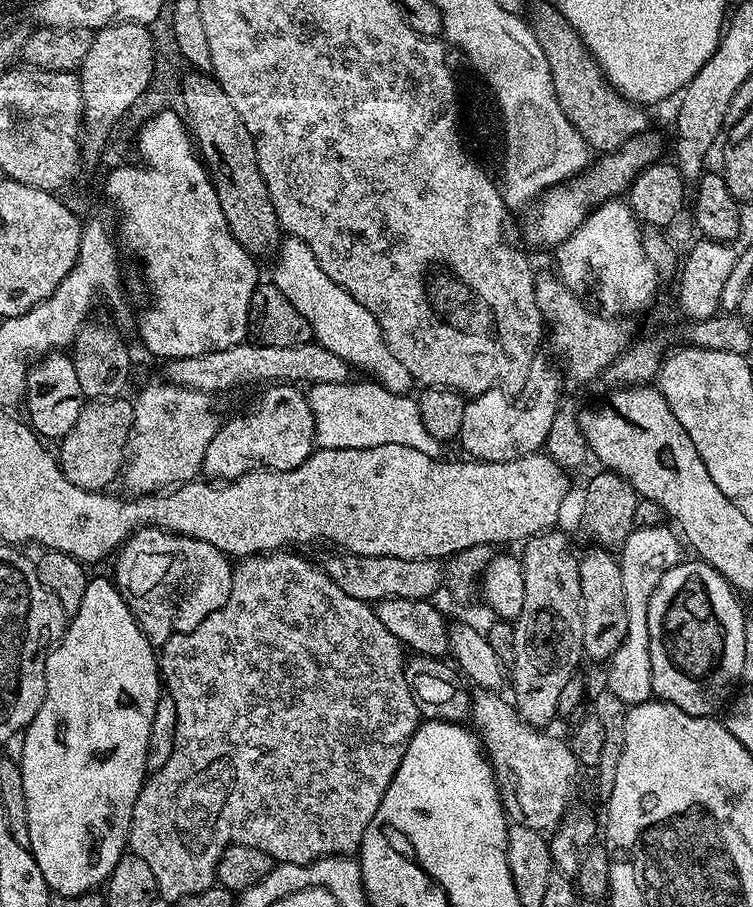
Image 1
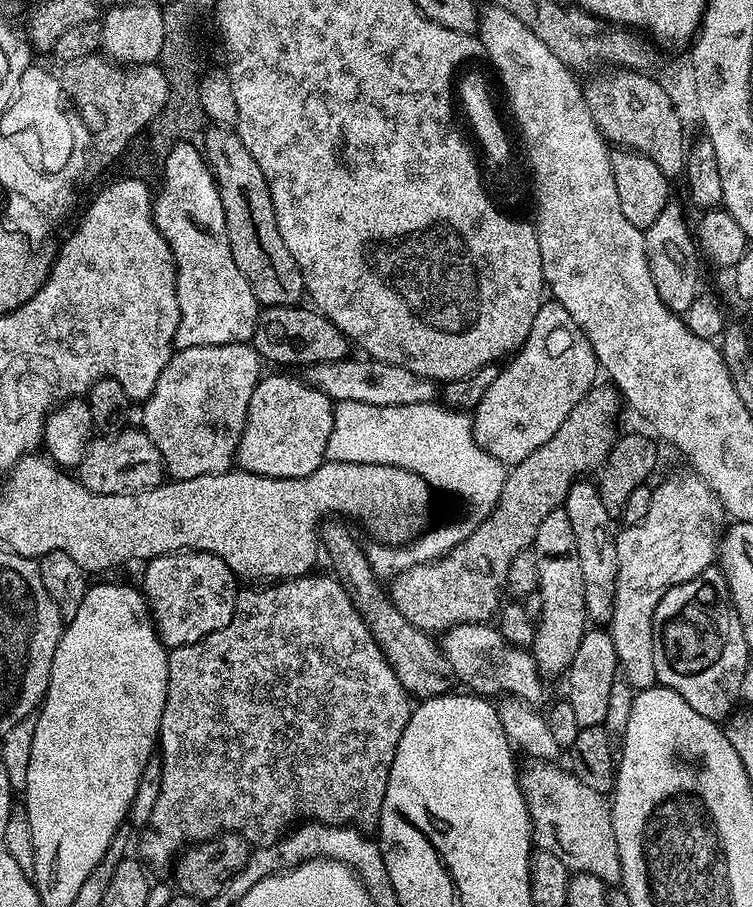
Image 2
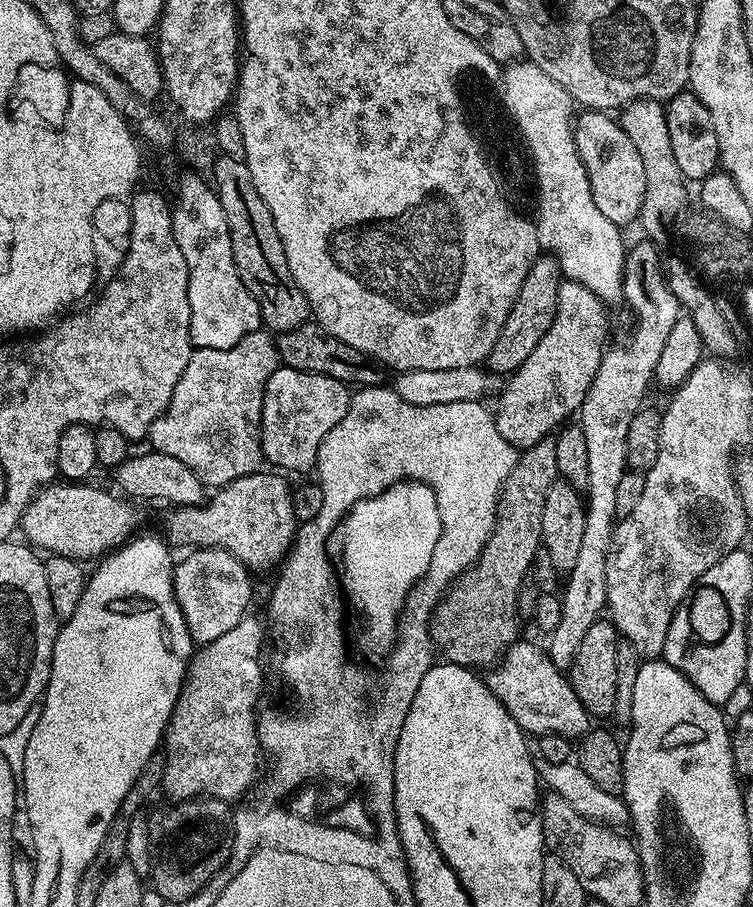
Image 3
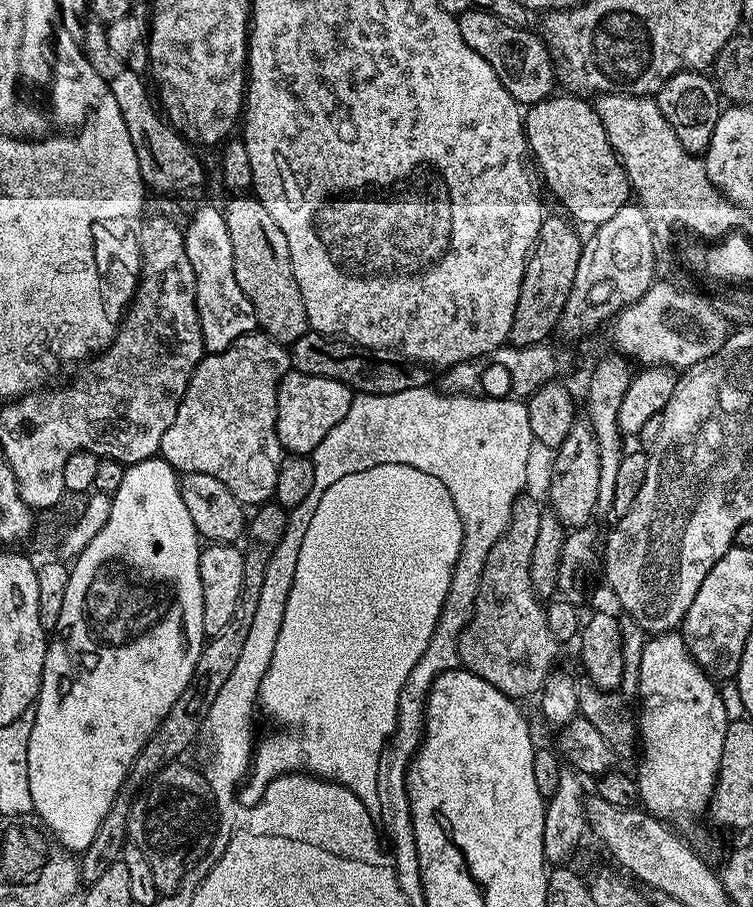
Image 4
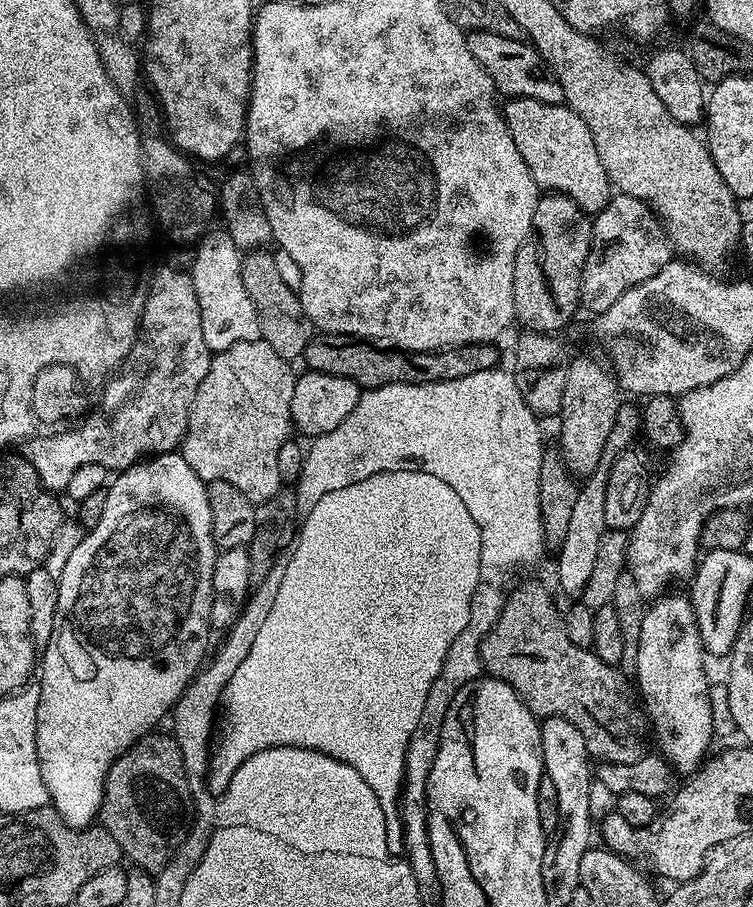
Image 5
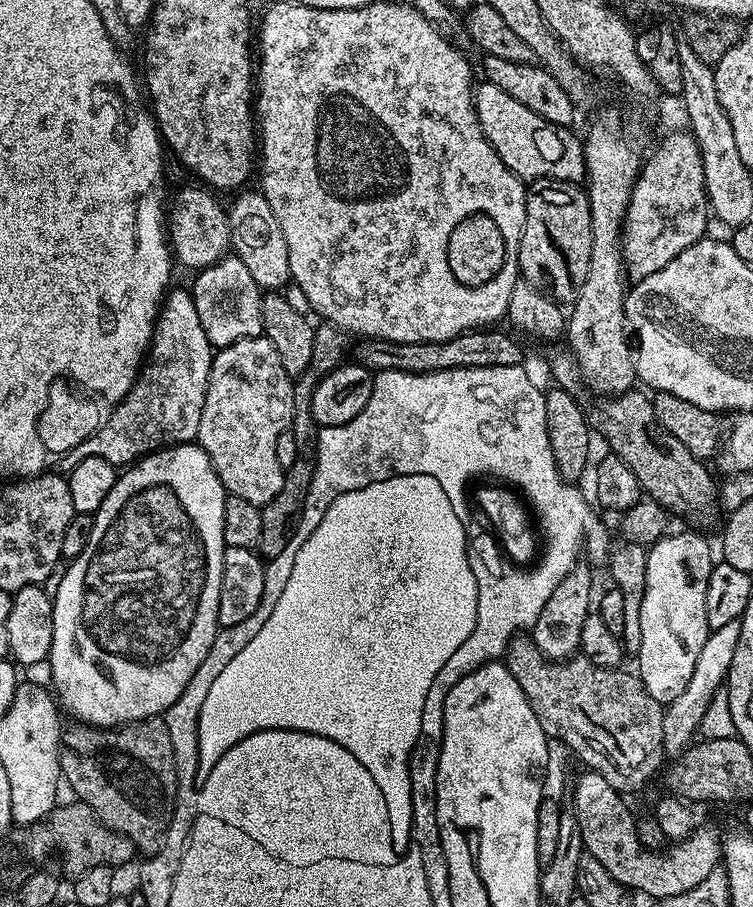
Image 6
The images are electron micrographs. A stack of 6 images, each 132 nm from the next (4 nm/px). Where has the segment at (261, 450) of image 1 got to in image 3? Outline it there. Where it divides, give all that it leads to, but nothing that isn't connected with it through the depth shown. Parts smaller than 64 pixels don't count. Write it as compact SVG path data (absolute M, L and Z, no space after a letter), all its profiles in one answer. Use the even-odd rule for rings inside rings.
M277 366L266 382L262 402L260 441L264 459L269 465L288 472L312 472L318 458L322 438L346 418L350 403L349 385L326 374L314 374ZM272 463L272 464L271 464ZM280 467L280 468L279 468ZM288 471L288 472L287 472Z

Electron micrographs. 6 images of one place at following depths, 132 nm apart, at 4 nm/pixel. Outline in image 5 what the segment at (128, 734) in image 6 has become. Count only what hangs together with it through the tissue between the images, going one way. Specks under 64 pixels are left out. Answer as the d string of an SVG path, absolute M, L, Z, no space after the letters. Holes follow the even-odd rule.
M153 730L117 758L104 779L104 801L100 803L99 823L110 834L114 834L121 853L127 859L129 856L135 867L145 868L153 874L171 860L176 848L182 846L192 829L193 800L191 787L188 785L186 762L182 758L183 750L178 746L175 736L163 736L160 730Z

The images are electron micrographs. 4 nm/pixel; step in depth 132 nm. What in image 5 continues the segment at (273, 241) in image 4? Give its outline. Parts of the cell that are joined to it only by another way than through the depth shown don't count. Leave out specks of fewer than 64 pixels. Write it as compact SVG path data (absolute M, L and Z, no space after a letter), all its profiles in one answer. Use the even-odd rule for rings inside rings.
M252 250L242 259L242 283L246 286L246 294L250 294L250 302L254 302L254 310L260 323L260 339L265 340L284 360L296 362L303 357L306 346L314 335L314 325L309 320L306 310L302 310L299 295L286 282L282 282L275 265L275 255L268 250Z

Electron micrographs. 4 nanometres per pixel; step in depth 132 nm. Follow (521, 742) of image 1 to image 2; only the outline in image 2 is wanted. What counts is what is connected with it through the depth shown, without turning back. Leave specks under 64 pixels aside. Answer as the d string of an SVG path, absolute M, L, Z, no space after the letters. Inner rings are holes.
M528 758L518 768L520 788L532 819L535 847L541 852L558 854L573 873L594 874L594 878L602 878L606 885L619 885L622 862L614 838L609 797L598 790L590 790L586 782L579 780L567 767L560 766L550 760Z

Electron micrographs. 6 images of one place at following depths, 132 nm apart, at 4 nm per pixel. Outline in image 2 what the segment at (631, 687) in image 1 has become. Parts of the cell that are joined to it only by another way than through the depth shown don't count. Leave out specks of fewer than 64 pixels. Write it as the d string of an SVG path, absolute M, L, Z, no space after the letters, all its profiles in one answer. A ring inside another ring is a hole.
M695 470L672 472L660 485L652 488L650 510L642 522L627 525L616 537L618 550L618 578L616 579L616 605L612 607L610 631L614 650L618 654L619 671L633 689L650 688L657 683L654 666L654 610L662 602L662 594L708 568L718 556L718 541L725 531L726 513L714 490Z

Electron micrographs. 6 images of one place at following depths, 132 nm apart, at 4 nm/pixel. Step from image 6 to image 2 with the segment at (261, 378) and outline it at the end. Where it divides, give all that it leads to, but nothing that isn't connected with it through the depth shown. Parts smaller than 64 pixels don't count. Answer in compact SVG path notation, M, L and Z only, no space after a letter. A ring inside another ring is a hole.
M248 342L190 346L173 351L170 362L166 362L166 370L158 374L154 390L142 404L142 430L154 442L154 446L158 446L167 475L171 479L189 480L199 476L211 476L217 472L227 472L233 467L246 426L246 414L250 410L250 394L254 394L256 383L262 378L260 367L260 355Z

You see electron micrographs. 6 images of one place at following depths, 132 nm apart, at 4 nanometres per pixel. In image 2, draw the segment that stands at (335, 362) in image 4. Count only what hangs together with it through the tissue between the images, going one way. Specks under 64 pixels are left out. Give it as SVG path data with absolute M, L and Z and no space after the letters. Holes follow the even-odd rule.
M286 306L265 307L256 319L256 329L250 341L261 361L272 364L321 364L322 362L338 362L349 355L350 341L347 336L334 326L315 307Z

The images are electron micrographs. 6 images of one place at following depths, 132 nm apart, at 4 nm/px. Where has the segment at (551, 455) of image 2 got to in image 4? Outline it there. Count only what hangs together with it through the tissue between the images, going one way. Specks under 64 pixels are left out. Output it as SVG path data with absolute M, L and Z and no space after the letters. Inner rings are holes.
M521 494L514 502L508 529L500 535L498 542L494 542L486 558L480 575L476 605L472 608L472 619L461 632L458 642L461 665L478 678L490 682L490 686L502 690L502 694L513 698L535 697L539 693L544 681L553 671L552 663L556 660L556 648L558 648L554 634L550 634L550 626L546 626L545 605L534 594L530 582L530 554L534 554L541 511L542 505L536 500L531 500L528 494Z

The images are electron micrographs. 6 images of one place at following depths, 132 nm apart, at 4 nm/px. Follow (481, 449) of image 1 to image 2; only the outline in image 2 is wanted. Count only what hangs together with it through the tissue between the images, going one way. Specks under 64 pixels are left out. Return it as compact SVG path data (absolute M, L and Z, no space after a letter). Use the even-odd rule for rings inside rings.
M545 299L538 314L534 314L524 345L501 367L498 378L490 382L482 402L471 413L472 433L478 446L505 466L530 458L542 442L554 438L570 410L594 387L598 380L596 372L598 376L592 343L578 322L570 318L570 310L557 300Z

